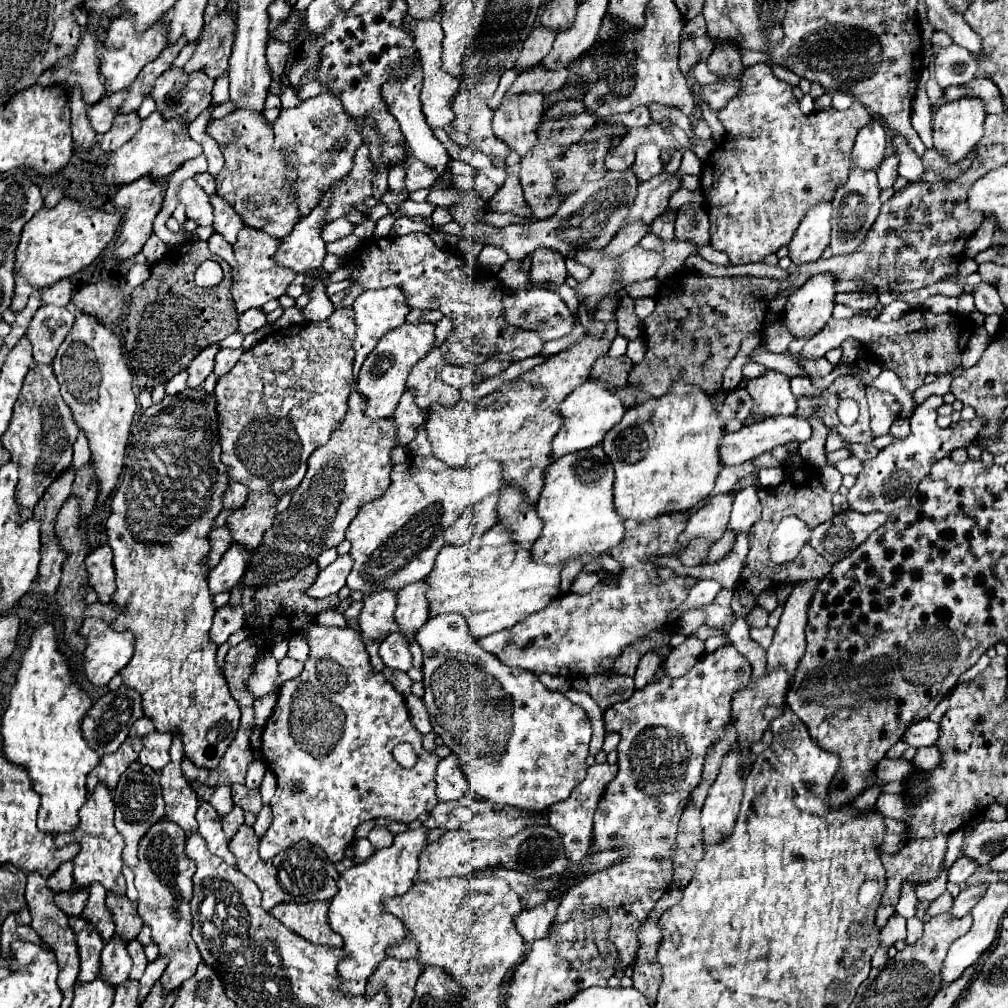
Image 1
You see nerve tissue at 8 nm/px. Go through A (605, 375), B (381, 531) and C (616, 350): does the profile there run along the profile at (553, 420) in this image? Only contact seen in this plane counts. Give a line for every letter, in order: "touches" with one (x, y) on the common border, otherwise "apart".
A: apart
B: touches (472, 466)
C: apart

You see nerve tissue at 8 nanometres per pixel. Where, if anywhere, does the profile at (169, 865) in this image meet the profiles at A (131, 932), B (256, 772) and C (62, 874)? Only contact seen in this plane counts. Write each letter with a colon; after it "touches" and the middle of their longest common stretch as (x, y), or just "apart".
A: touches (138, 913)
B: apart
C: apart

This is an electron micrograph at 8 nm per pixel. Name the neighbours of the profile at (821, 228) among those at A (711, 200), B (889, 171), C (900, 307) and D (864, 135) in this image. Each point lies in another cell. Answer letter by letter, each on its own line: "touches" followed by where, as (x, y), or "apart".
A: touches (803, 215)
B: apart
C: apart
D: apart

